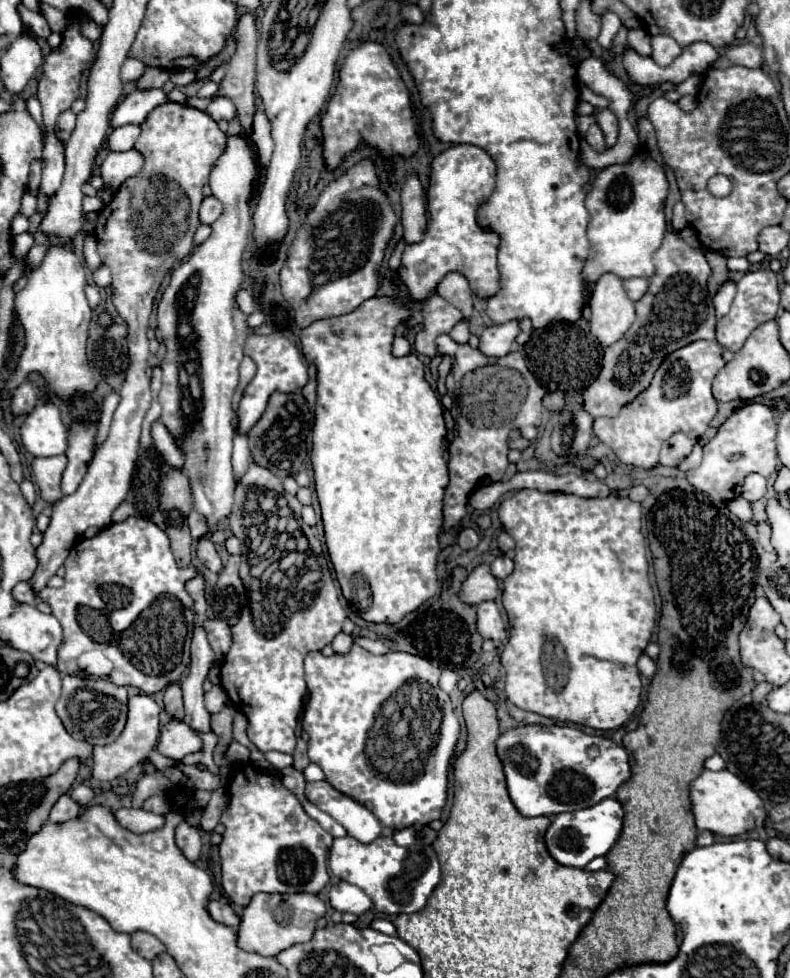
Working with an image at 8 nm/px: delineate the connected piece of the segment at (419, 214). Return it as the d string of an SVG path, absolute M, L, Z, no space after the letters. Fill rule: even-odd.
M409 176L401 190L401 222L403 222L403 238L405 242L413 244L419 242L427 232L427 210L425 210L425 198L423 188L417 180L417 176Z

